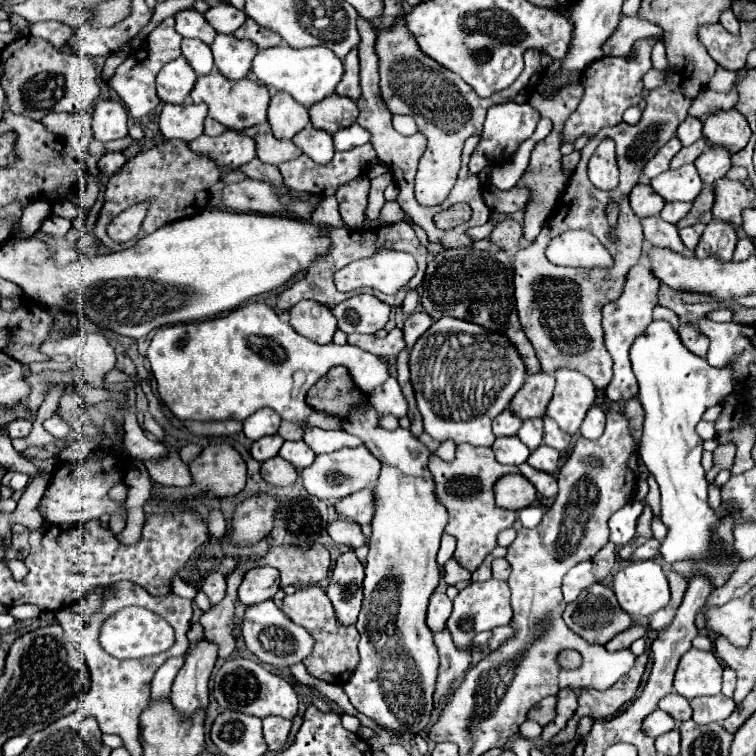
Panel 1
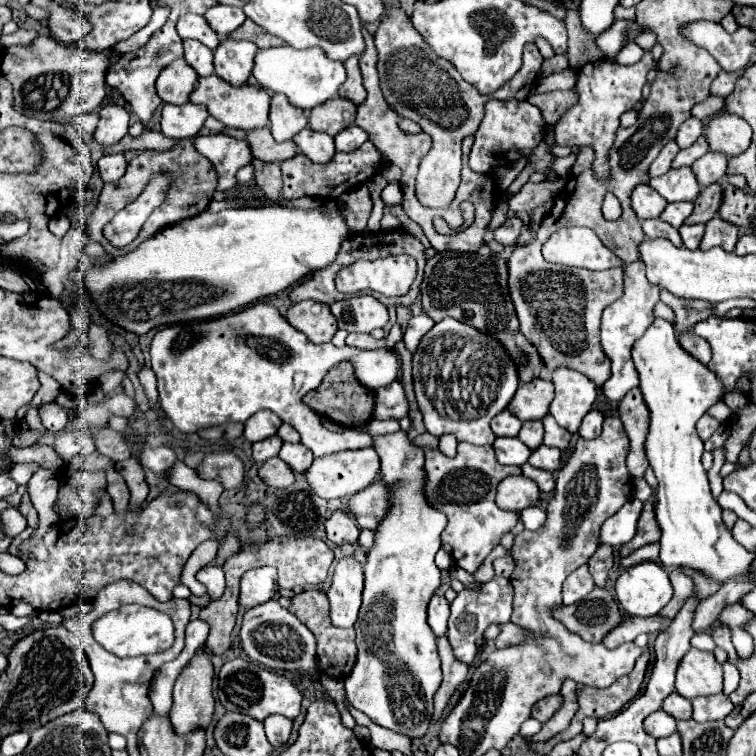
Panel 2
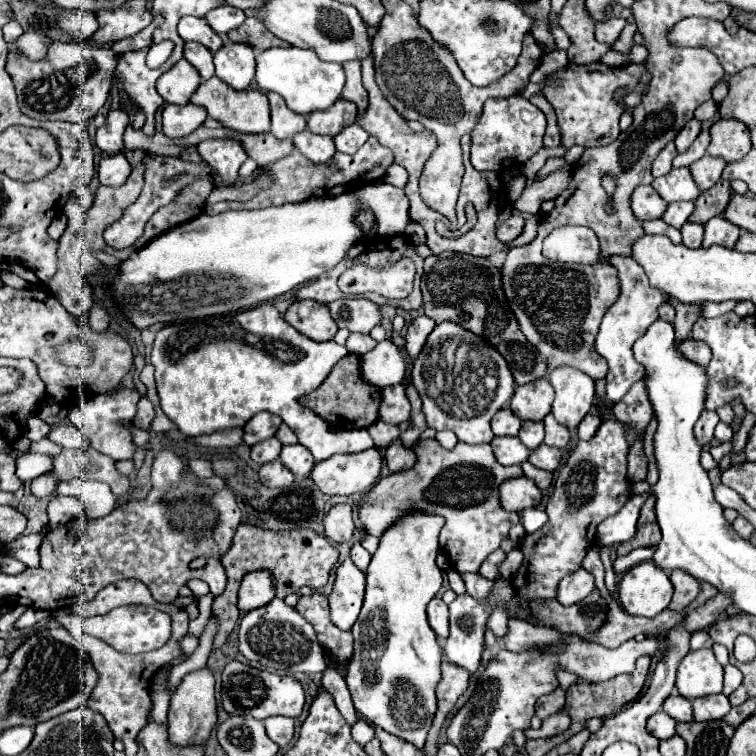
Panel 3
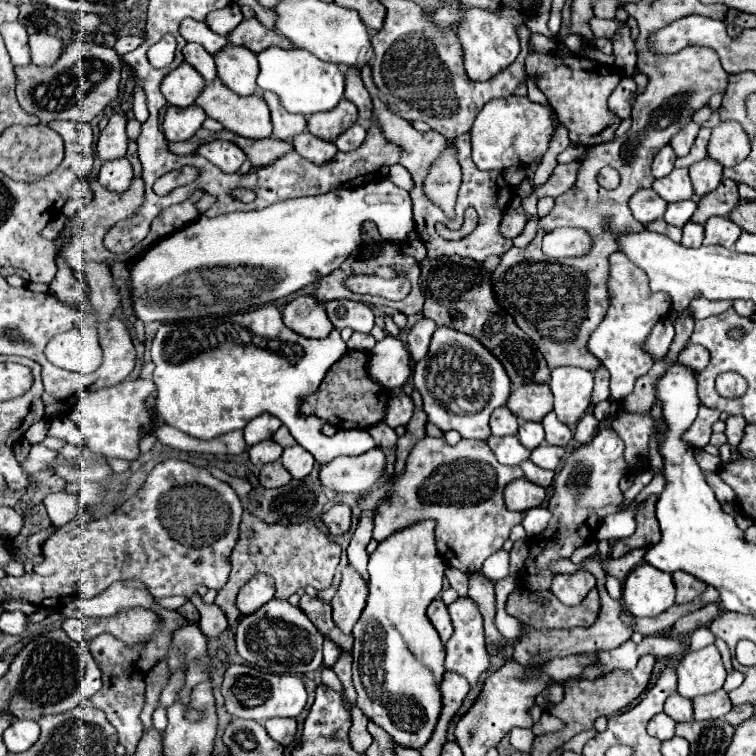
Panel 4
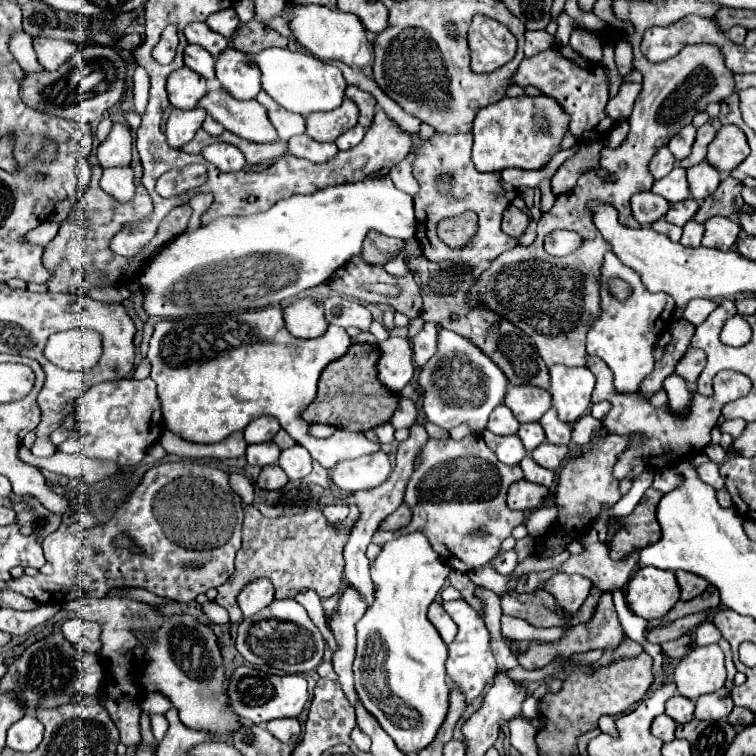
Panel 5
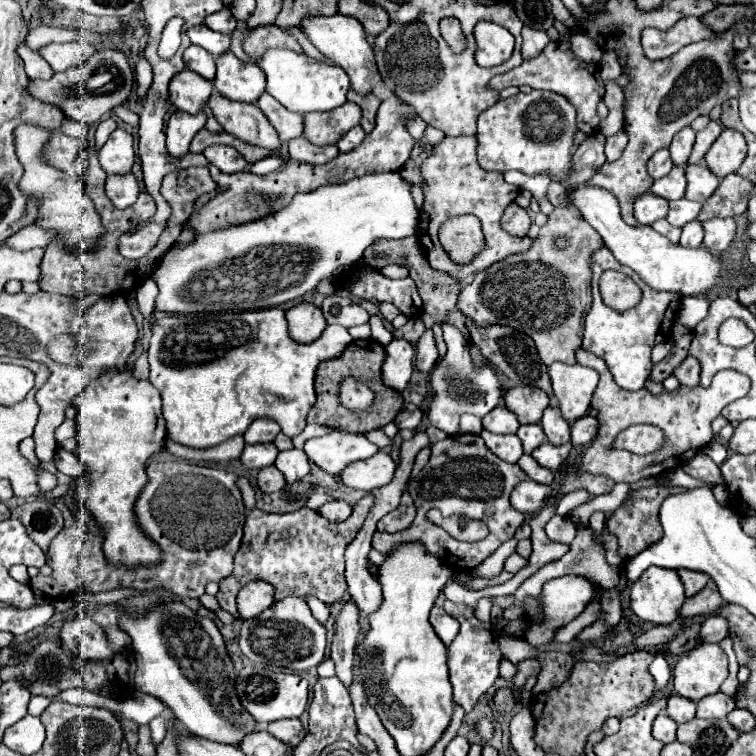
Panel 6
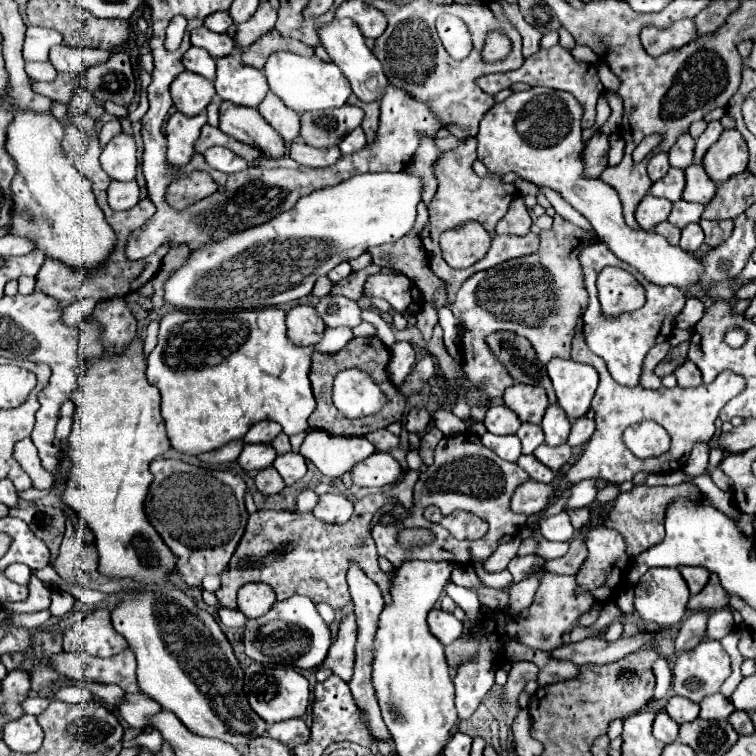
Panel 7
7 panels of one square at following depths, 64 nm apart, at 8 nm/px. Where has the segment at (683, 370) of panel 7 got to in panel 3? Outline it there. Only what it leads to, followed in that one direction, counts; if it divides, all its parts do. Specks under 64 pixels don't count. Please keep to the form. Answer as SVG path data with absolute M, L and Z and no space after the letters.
M686 338L678 344L678 350L692 362L700 364L700 366L708 366L710 358L712 358L712 352L708 348L708 344L702 344L700 340L694 340L694 338Z

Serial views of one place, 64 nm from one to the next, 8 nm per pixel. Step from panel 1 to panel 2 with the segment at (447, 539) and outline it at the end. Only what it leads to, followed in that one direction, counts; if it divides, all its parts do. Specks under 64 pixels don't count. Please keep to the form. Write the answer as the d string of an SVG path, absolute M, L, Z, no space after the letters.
M442 544L442 548L436 554L436 566L440 570L448 570L452 564L452 546L450 544Z

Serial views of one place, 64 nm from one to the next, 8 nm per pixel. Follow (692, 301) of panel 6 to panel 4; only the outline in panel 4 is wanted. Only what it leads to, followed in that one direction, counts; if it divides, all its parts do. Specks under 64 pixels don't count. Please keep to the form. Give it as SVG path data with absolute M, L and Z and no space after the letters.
M694 300L690 304L690 312L696 320L702 320L702 318L710 318L710 316L718 316L722 312L726 312L733 302L731 300L724 301L710 301L710 300Z

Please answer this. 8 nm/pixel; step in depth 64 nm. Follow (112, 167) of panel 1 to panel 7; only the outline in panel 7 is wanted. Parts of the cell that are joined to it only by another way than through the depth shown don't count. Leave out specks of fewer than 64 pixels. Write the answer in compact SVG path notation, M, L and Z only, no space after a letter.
M112 180L108 186L108 202L112 210L130 210L132 206L136 206L140 200L140 190L136 180L130 182L120 182L120 180Z

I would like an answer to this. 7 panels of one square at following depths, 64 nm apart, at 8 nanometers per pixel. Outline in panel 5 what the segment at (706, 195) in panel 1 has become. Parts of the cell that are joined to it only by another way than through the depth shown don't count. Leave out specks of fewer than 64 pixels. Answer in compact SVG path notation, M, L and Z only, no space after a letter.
M724 176L716 192L712 192L708 198L700 202L700 208L694 216L696 222L704 224L712 216L732 216L738 214L744 208L744 200L740 196L742 184L738 180L732 180L732 176Z

